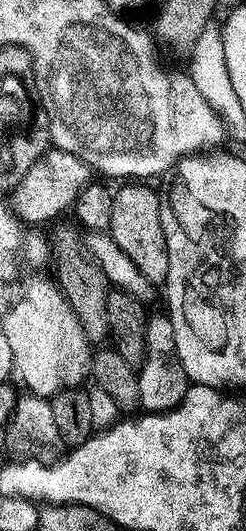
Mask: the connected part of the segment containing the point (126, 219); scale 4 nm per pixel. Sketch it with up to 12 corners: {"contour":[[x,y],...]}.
{"contour":[[145,182],[113,192],[108,235],[164,285],[163,200]]}

